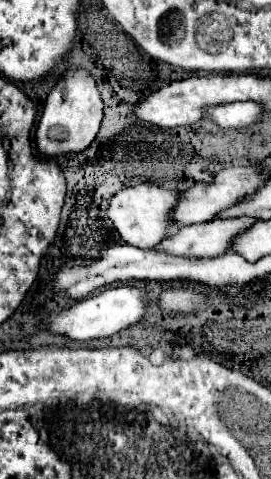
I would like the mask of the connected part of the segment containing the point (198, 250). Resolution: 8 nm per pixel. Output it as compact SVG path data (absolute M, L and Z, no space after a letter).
M253 217L215 219L181 227L161 241L157 249L185 257L219 257L231 249L231 241L255 225Z

